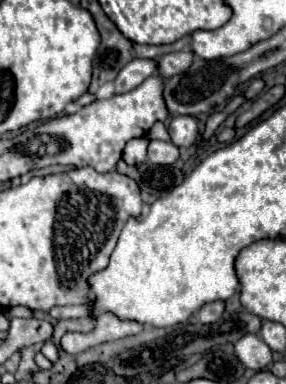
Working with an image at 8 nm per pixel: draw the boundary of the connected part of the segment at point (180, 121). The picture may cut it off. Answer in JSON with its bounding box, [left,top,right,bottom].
[169,116,199,148]

